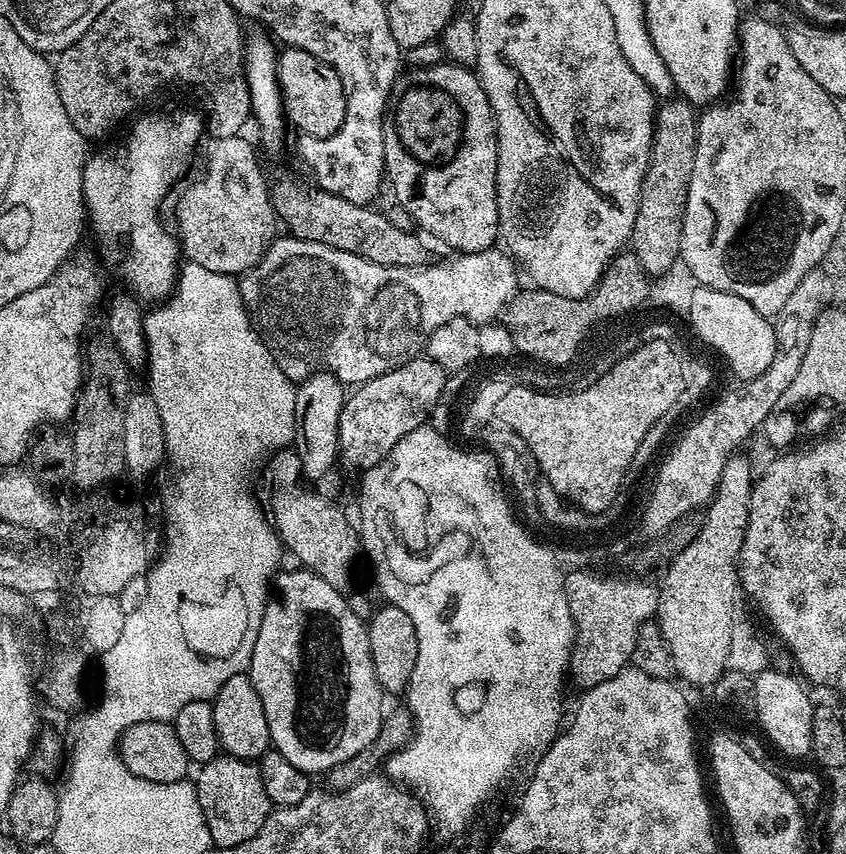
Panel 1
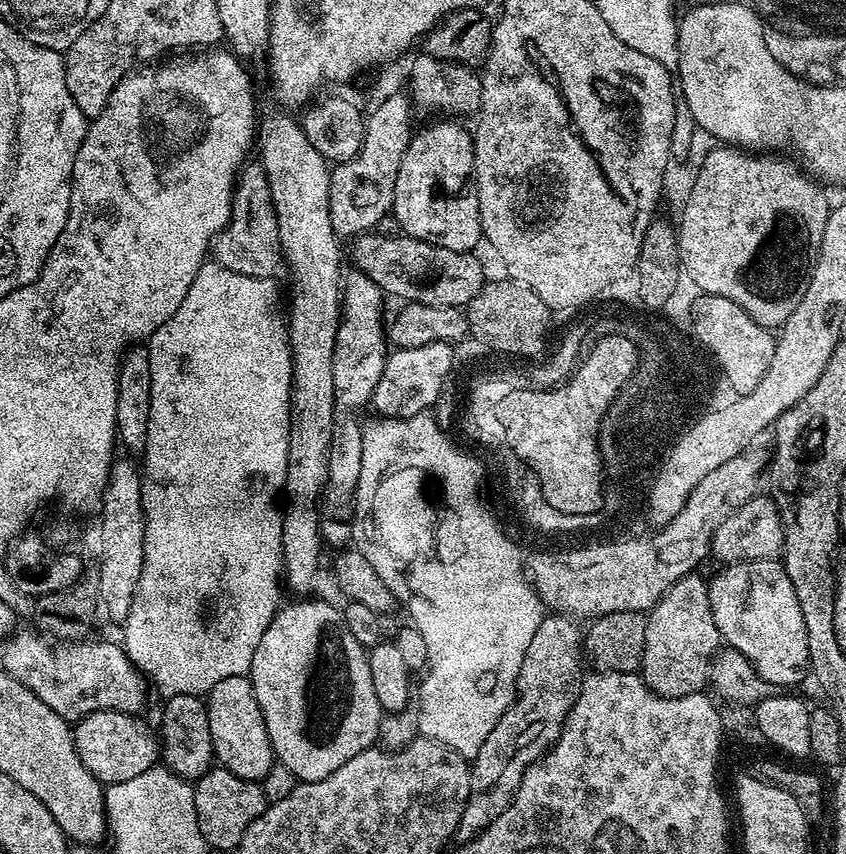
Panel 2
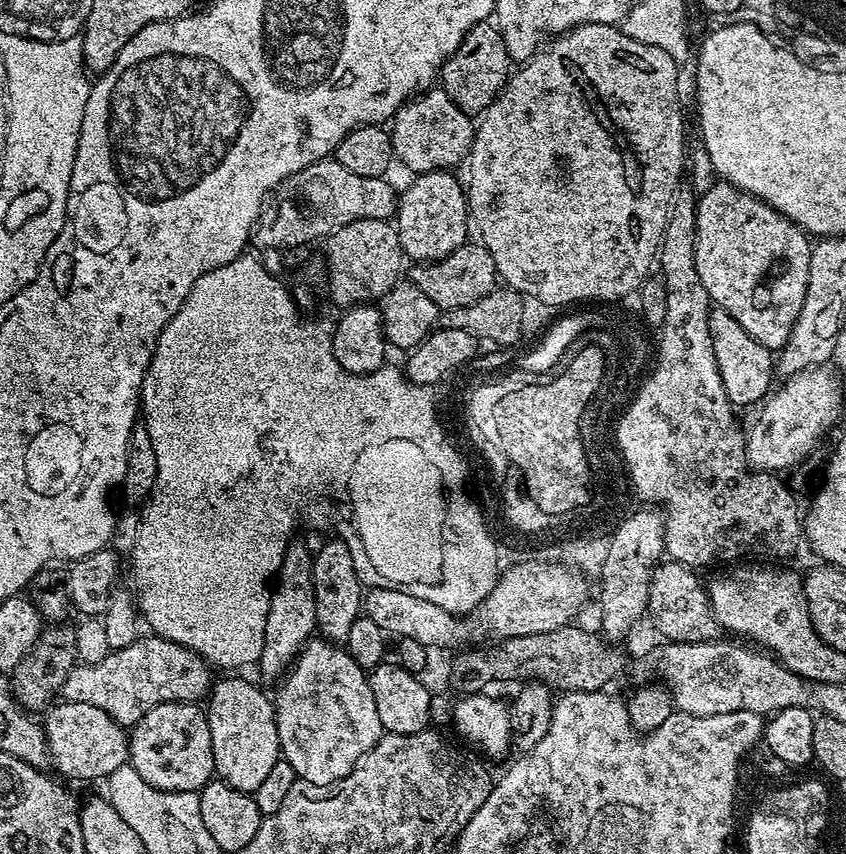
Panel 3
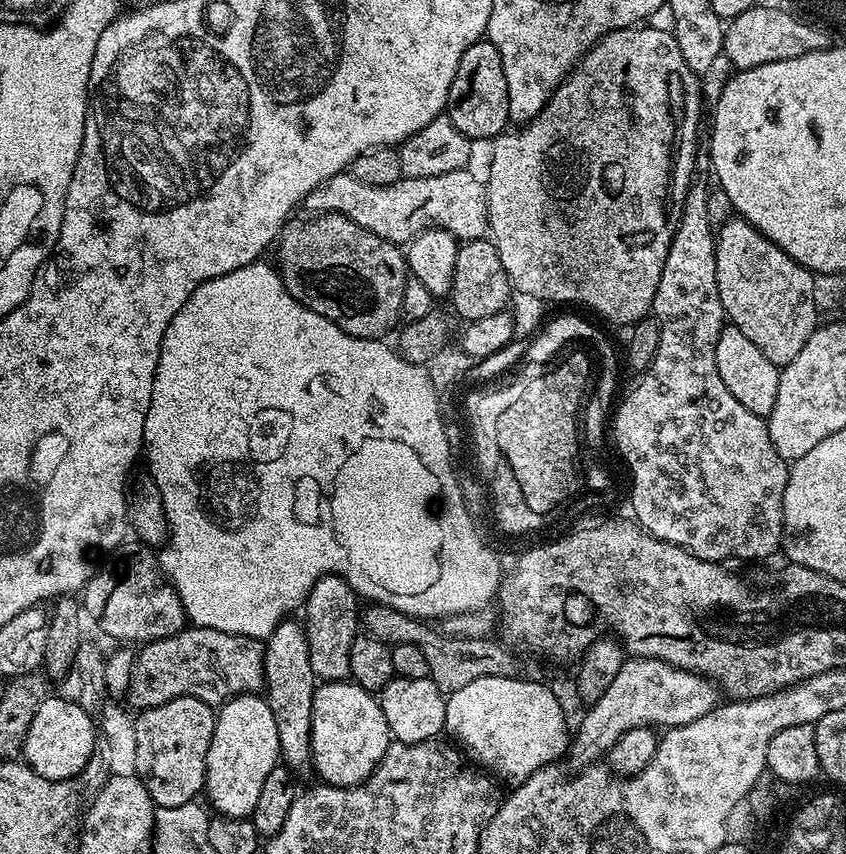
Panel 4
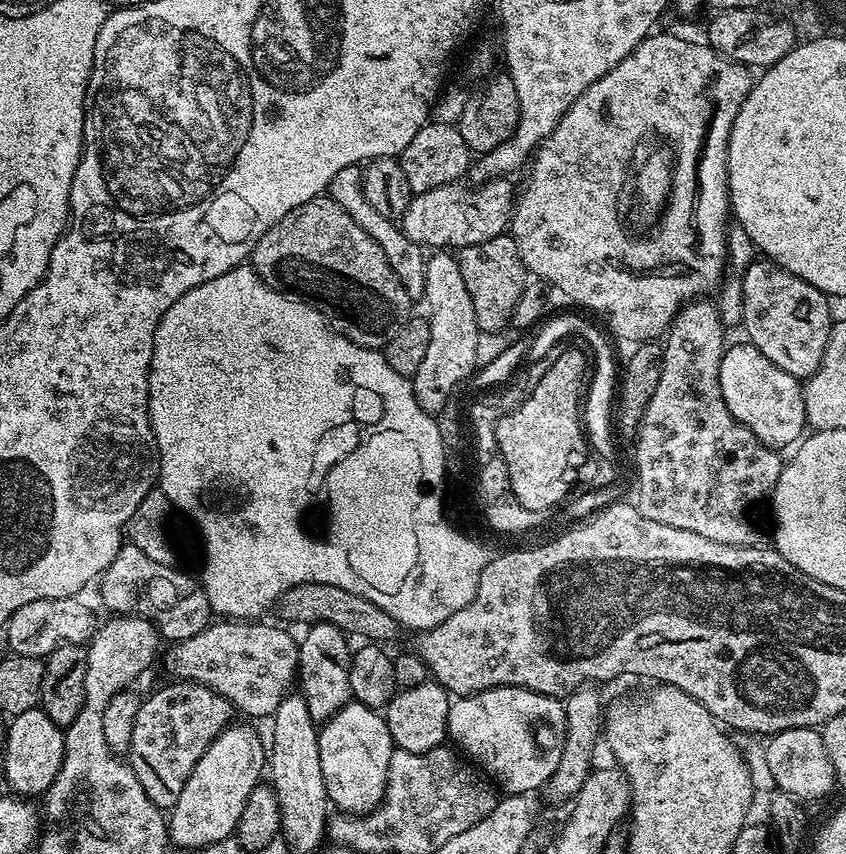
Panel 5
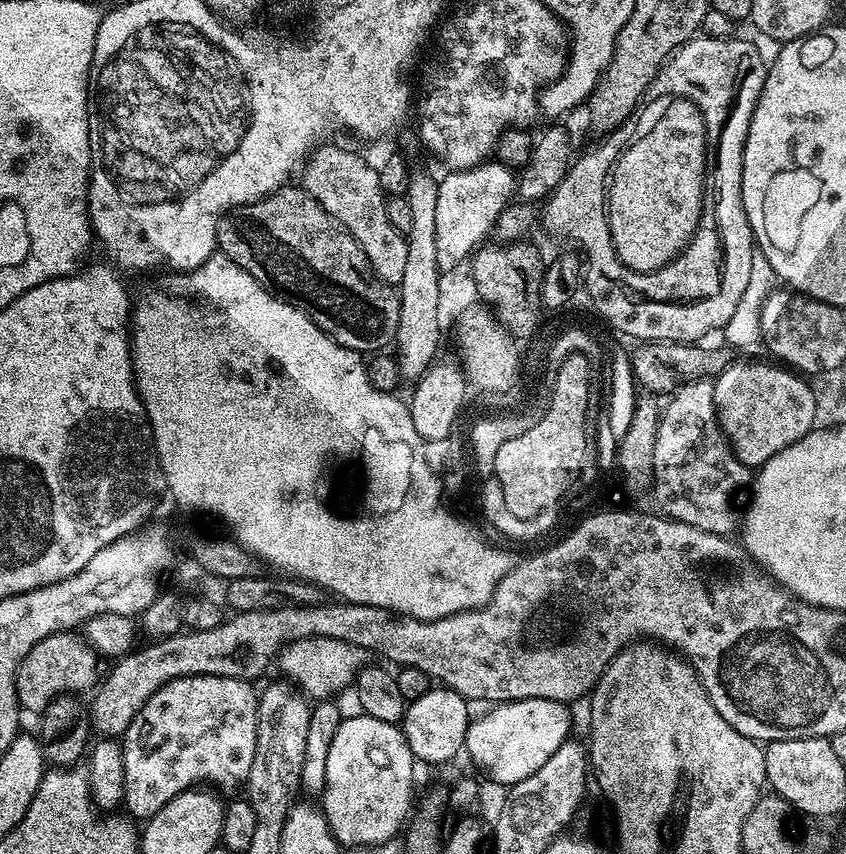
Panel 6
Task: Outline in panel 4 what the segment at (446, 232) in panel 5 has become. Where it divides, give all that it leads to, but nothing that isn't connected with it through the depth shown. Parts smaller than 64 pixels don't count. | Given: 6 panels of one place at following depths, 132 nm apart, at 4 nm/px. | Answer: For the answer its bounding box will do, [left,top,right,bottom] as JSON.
[302,168,488,246]

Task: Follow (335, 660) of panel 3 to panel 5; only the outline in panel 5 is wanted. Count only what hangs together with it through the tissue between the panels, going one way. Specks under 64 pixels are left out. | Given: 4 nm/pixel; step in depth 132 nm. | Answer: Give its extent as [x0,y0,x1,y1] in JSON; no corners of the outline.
[318,702,393,814]

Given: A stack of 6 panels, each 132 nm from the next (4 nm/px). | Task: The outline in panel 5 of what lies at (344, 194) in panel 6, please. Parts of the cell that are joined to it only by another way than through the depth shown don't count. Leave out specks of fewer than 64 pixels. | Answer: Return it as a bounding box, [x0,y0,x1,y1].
[326,164,425,302]

